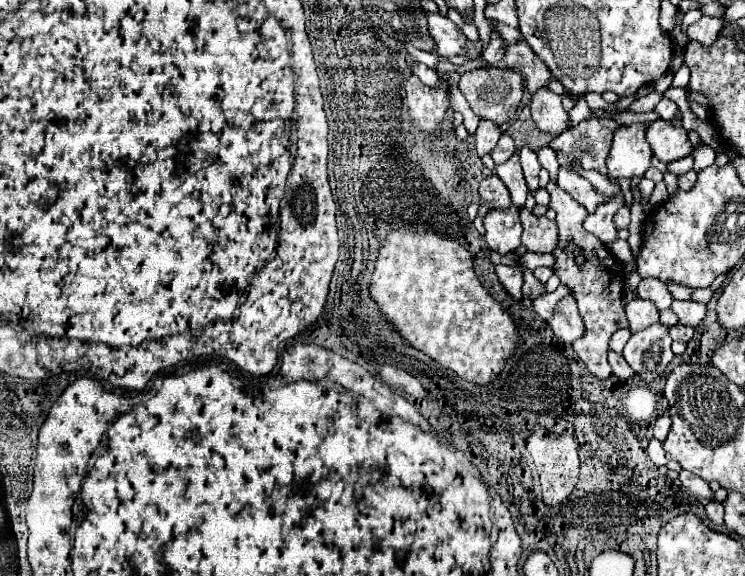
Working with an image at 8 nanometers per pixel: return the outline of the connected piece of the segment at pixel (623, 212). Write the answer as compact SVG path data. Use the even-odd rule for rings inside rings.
M624 205L622 209L616 211L616 215L614 215L614 223L616 223L618 229L626 229L626 227L630 225L630 207L628 207L628 205Z

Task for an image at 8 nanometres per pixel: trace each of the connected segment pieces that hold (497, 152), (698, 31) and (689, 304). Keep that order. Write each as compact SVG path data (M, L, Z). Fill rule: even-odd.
M502 133L502 137L500 137L500 141L498 141L498 145L492 149L492 159L494 159L494 163L504 163L504 161L508 161L512 155L514 155L514 151L516 151L516 147L514 147L514 141L512 141L512 137L510 135L506 135L506 133Z
M702 17L700 21L692 23L686 31L688 31L688 37L694 39L694 41L700 41L704 47L710 47L718 35L720 35L720 29L722 29L722 19L716 19L716 17Z
M674 301L672 303L672 311L680 317L682 325L696 327L706 315L706 305L704 303L696 303L696 301Z

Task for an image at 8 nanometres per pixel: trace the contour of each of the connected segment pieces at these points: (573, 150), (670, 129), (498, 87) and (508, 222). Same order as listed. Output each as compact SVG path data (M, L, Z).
M592 111L586 121L554 137L548 147L556 151L558 163L568 171L574 171L574 167L580 165L580 169L596 169L608 177L606 157L616 127L618 123L614 119L598 117Z
M680 111L672 121L658 119L648 127L646 139L652 147L652 153L662 161L670 163L676 159L682 159L692 153L692 145L688 141L688 131L682 127Z
M484 67L484 69L476 69L476 71L468 71L468 73L462 73L460 75L460 83L458 83L458 89L462 91L462 95L466 97L466 101L470 103L470 109L478 115L478 117L484 117L484 119L490 119L498 125L504 125L508 123L520 101L522 101L522 93L524 93L524 79L518 71L512 71L512 69L506 69L506 67Z
M512 205L506 211L492 209L484 217L484 227L486 227L484 237L492 251L500 255L508 255L520 247L522 225L520 225L520 209L516 205Z

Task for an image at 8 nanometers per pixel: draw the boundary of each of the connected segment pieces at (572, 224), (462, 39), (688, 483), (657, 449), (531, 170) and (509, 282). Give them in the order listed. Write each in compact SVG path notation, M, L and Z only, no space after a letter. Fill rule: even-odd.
M552 181L548 183L548 193L552 197L550 201L550 209L554 209L556 215L556 223L558 223L558 245L552 251L556 263L552 267L552 271L560 277L560 283L570 289L570 295L576 299L580 317L584 321L584 335L580 339L576 339L572 343L574 351L578 353L578 357L584 361L584 365L590 369L590 373L596 379L608 379L612 375L612 369L608 365L606 353L608 353L608 341L610 337L622 329L628 327L628 319L624 313L624 305L622 305L622 297L624 297L624 267L622 263L608 251L608 247L604 243L600 243L600 239L592 237L584 227L584 219L588 217L588 211L576 203L572 197L568 197L568 193L564 193L558 185L554 185ZM574 243L576 247L580 247L582 255L584 255L584 263L576 263L574 261L574 253L566 251L566 245Z
M428 13L428 25L442 57L464 55L468 59L476 59L482 53L482 41L470 41L448 17Z
M680 471L680 481L682 481L682 485L690 491L690 493L694 493L696 497L700 497L700 499L712 499L712 491L710 491L710 487L708 487L708 483L704 481L704 479L700 479L698 475L694 475L694 473L690 473L690 471Z
M656 441L656 443L650 443L650 451L648 451L650 459L654 465L668 465L670 463L670 457L668 453L662 449L662 443Z
M528 147L520 149L520 163L524 169L524 177L528 183L528 189L534 193L538 189L538 173L540 173L540 161L536 157L536 153L532 153Z
M498 265L496 267L496 275L502 281L502 285L506 287L506 291L514 297L514 299L522 299L522 271L518 267L504 267Z

